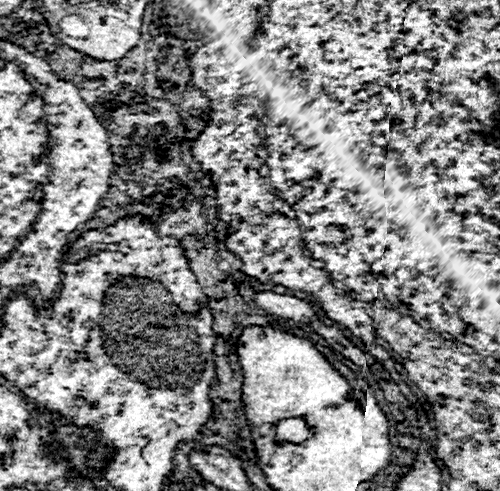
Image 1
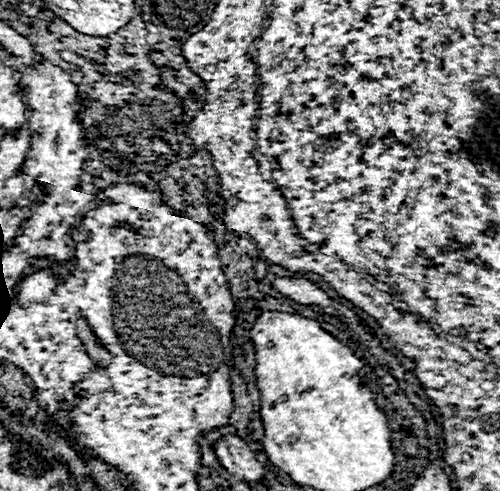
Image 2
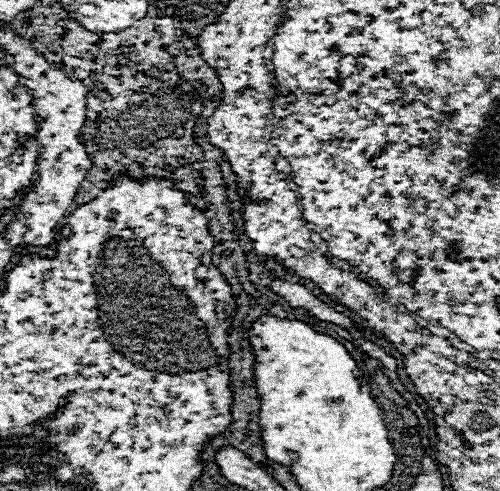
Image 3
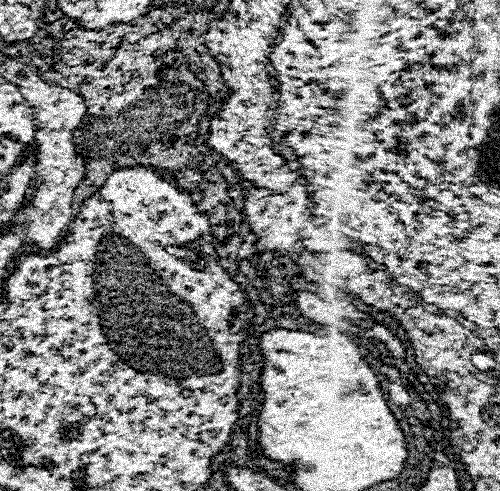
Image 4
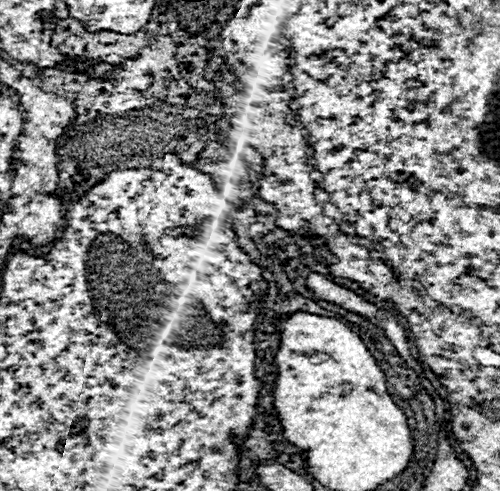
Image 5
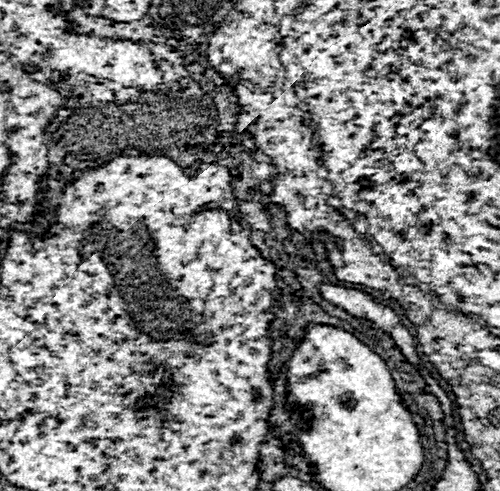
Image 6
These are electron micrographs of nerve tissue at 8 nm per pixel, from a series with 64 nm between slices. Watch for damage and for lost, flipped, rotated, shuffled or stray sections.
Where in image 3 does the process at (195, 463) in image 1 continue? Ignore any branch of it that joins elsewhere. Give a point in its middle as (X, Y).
(236, 466)

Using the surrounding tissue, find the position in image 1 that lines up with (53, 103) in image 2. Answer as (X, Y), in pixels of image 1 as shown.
(69, 129)

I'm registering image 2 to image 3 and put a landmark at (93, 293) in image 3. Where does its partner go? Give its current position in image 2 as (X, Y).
(109, 300)

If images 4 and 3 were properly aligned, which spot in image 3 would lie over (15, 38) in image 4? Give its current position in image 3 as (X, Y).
(20, 25)

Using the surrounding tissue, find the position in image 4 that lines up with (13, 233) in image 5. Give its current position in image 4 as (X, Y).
(24, 225)

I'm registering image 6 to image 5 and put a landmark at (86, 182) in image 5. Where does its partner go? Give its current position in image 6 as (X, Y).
(82, 176)

